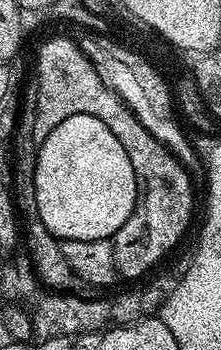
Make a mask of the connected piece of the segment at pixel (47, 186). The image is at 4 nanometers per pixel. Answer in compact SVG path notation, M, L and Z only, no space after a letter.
M71 115L46 137L34 169L35 203L47 231L62 242L103 240L127 223L137 202L137 176L123 151L123 143L111 135L111 127L95 115Z

